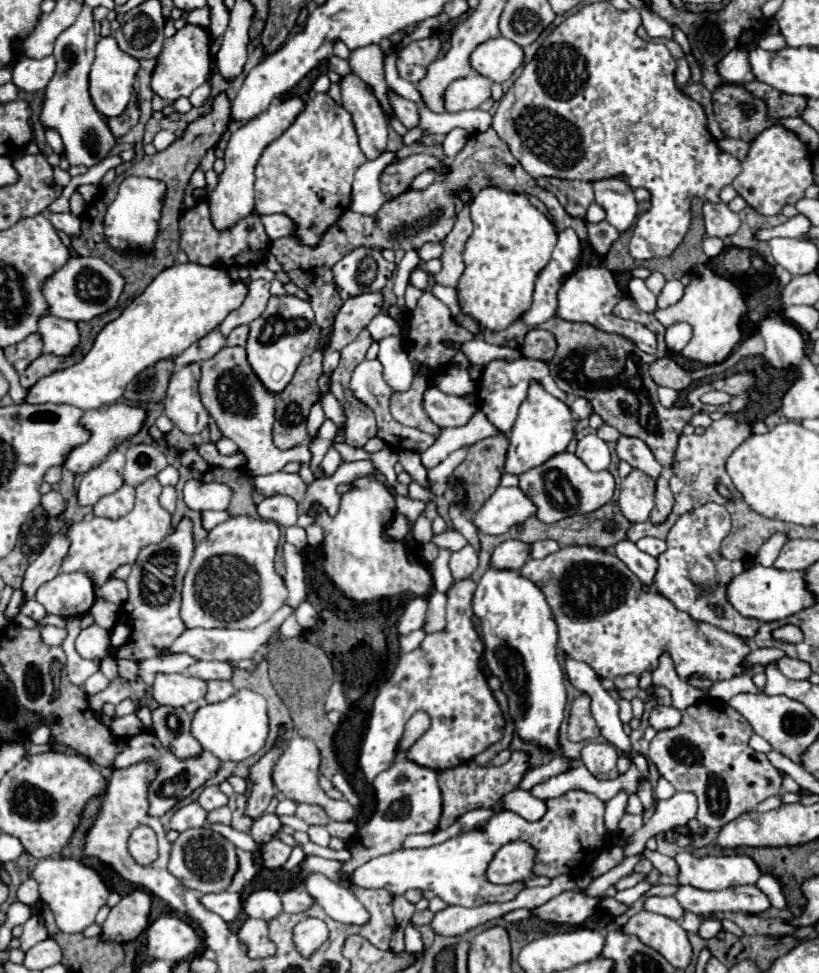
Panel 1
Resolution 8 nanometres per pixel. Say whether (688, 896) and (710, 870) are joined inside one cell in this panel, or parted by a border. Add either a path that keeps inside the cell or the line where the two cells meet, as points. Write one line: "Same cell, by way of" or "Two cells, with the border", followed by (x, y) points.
Two cells, with the border (677, 884), (691, 885), (696, 887), (696, 889), (703, 889), (704, 891), (719, 891), (735, 886), (756, 884)

